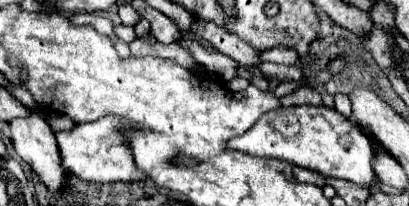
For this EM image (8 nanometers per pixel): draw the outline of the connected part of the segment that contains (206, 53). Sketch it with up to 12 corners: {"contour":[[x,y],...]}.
{"contour":[[182,38],[178,44],[190,50],[208,72],[230,82],[238,76],[232,58]]}

